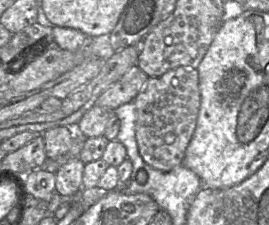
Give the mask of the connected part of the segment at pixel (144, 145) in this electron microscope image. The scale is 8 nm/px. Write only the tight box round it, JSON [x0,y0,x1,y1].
[134,66,201,172]

